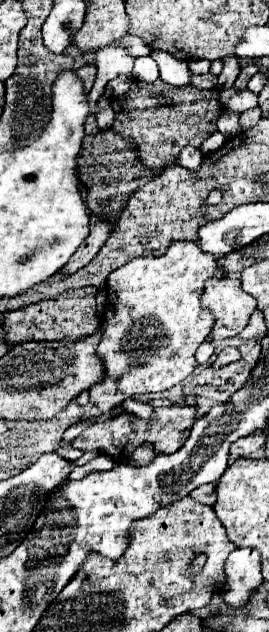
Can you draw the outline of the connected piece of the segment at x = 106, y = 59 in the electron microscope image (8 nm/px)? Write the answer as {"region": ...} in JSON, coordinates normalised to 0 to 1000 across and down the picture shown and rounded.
{"region":[[[394,73],[357,85],[357,104],[364,104],[364,120],[349,130],[349,139],[335,142],[327,152],[372,155],[387,146],[387,136],[401,127],[439,123],[439,120],[468,120],[491,117],[491,104],[498,104],[498,92],[446,73]]]}

